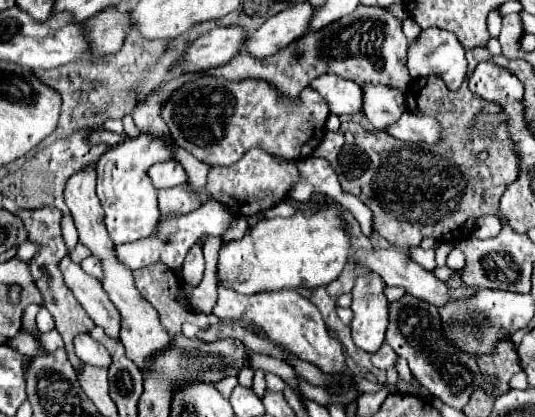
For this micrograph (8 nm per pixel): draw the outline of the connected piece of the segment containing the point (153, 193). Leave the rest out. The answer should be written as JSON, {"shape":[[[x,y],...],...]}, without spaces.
{"shape":[[[140,131],[138,137],[126,137],[122,143],[114,145],[112,149],[108,149],[96,163],[96,171],[98,171],[98,197],[102,201],[104,207],[104,223],[106,223],[106,231],[110,235],[110,239],[114,241],[114,245],[120,243],[128,243],[128,241],[138,241],[148,237],[160,217],[158,211],[158,189],[152,185],[152,179],[148,177],[148,169],[154,163],[160,161],[184,161],[184,167],[190,175],[190,183],[194,187],[204,185],[206,181],[206,173],[208,173],[208,165],[204,165],[202,161],[198,161],[196,157],[192,157],[192,153],[188,153],[186,149],[182,149],[180,145],[174,143],[174,139],[170,135],[162,135],[162,137],[154,137],[146,131]]]}

